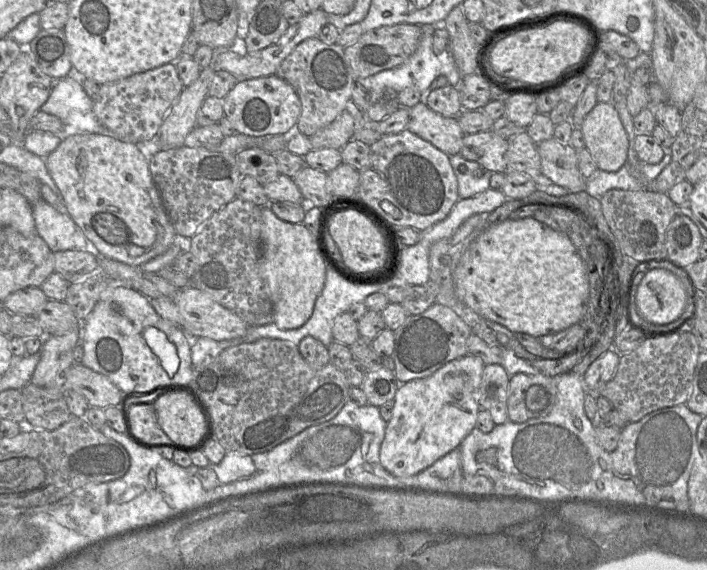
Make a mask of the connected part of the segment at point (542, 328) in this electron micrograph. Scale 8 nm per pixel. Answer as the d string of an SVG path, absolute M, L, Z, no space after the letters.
M532 217L506 219L480 234L456 266L454 285L460 301L482 318L536 338L578 323L589 299L586 268L568 235Z

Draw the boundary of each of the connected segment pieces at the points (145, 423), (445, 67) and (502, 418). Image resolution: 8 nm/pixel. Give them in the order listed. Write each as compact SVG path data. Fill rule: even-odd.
M128 404L132 431L141 441L150 445L173 443L158 425L154 404Z
M422 25L421 28L422 37L420 44L416 52L406 62L396 68L381 71L375 75L357 81L359 81L368 91L393 88L399 93L403 89L411 87L417 89L421 93L425 93L431 91L429 87L435 78L438 76L445 76L448 79L449 84L456 87L460 82L461 75L452 53L449 52L436 55L433 52L433 34L435 32L435 26Z
M500 364L484 366L479 390L479 410L488 411L496 425L509 421L507 397L510 377Z

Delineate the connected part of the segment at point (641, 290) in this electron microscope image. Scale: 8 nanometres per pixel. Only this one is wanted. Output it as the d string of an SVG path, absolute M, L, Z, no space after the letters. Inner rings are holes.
M664 268L650 270L637 285L637 311L647 322L666 325L683 314L686 290L681 280L671 271Z

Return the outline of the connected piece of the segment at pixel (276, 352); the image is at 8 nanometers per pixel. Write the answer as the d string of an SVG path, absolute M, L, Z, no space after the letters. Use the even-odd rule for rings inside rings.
M261 338L223 350L201 367L193 367L193 378L186 384L199 399L208 427L208 437L217 440L226 452L257 454L273 449L306 428L334 418L349 400L349 383L344 371L330 362L320 368L306 362L291 342Z

